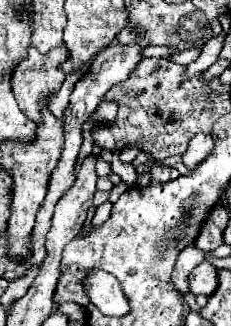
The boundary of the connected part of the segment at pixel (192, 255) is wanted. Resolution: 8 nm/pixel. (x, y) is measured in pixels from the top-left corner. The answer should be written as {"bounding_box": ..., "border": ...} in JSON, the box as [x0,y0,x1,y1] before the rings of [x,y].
{"bounding_box":[172,244,204,294],"border":[[[196,244],[192,246],[186,246],[184,250],[180,250],[178,254],[178,260],[176,260],[176,266],[174,266],[174,272],[172,272],[172,282],[174,286],[182,292],[182,294],[188,294],[188,274],[204,260],[204,252],[196,248]]]}

